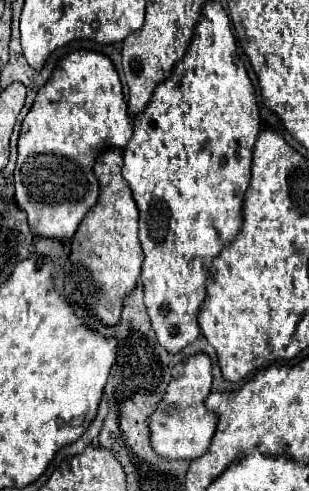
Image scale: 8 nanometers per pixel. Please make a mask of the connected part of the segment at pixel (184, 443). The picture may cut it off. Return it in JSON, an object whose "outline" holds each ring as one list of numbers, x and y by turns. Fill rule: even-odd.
{"outline":[[205,353,191,355,173,367,165,395,149,417,149,439,159,457,191,461,207,451,217,425,217,417,203,407,203,401,211,389,211,379,211,361]]}

